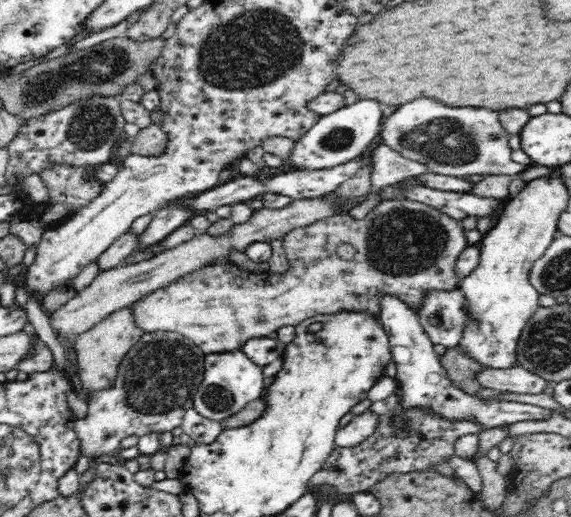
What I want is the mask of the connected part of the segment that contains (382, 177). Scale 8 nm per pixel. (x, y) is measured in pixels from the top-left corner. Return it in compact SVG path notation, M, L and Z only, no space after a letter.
M376 144L371 157L374 169L370 177L370 194L361 204L349 210L348 215L355 219L365 218L380 203L386 188L430 172L427 165L406 159L385 144Z

